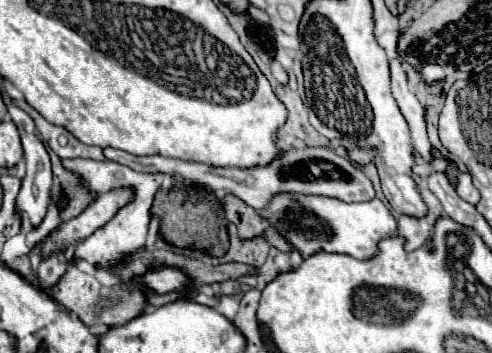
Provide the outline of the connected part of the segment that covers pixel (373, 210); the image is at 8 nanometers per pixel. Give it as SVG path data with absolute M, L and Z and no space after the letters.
M277 193L265 207L267 221L275 231L287 239L303 257L311 257L319 251L345 253L355 259L371 259L379 253L379 241L395 235L397 221L391 211L379 201L345 203L335 197L303 195L303 193Z

